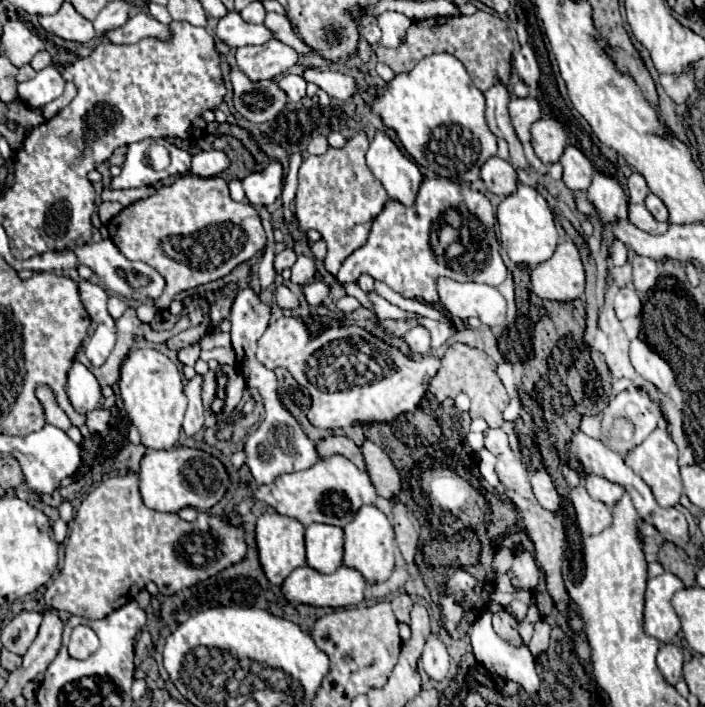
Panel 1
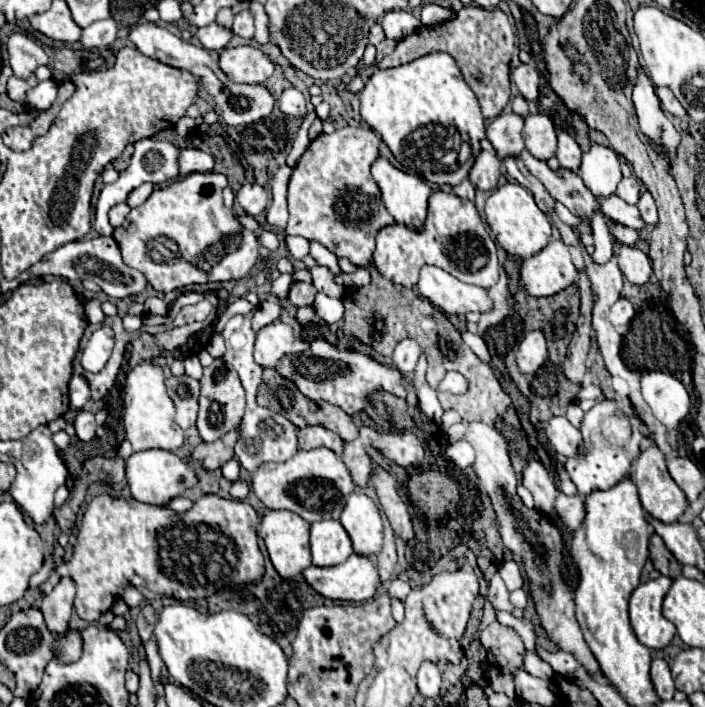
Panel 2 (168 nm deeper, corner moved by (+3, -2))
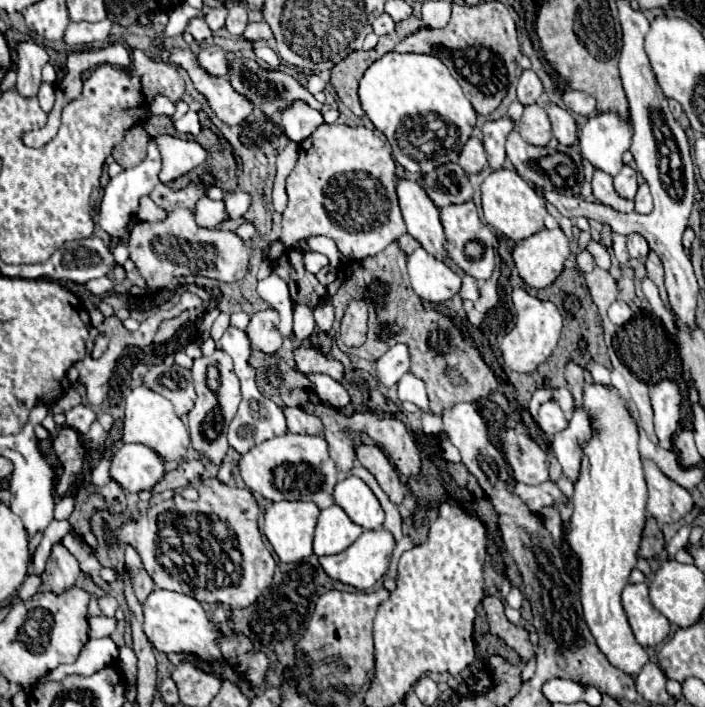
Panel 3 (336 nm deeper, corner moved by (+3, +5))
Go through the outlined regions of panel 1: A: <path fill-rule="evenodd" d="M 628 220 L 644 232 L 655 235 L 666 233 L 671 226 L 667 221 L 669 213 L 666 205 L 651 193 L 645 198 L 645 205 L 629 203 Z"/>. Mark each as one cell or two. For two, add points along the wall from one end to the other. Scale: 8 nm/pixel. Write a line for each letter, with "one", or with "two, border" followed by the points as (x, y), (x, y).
A: two, border (645, 204), (645, 207), (657, 219), (667, 221)

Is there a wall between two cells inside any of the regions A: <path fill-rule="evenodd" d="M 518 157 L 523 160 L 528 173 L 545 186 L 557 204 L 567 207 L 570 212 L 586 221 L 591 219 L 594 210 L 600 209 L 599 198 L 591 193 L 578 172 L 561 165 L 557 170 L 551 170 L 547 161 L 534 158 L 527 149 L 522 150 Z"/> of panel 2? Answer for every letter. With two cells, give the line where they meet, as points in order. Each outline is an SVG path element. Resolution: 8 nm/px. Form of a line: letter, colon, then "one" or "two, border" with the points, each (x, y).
A: one

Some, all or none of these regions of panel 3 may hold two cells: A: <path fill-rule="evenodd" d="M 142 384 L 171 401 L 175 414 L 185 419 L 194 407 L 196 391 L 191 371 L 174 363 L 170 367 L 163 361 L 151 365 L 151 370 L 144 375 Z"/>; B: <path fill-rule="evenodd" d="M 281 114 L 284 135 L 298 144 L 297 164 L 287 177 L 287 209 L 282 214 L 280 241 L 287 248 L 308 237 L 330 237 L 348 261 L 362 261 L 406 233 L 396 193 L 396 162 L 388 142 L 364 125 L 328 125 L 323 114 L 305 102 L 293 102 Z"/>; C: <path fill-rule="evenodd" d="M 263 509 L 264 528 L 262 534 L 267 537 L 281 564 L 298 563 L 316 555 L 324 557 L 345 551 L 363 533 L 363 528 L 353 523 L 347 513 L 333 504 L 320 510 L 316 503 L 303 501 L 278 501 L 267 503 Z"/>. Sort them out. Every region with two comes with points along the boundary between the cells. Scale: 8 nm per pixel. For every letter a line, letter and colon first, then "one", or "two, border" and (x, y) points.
A: one
B: two, border (323, 124), (310, 135), (298, 144)
C: two, border (320, 510), (316, 518), (311, 541), (314, 553)

